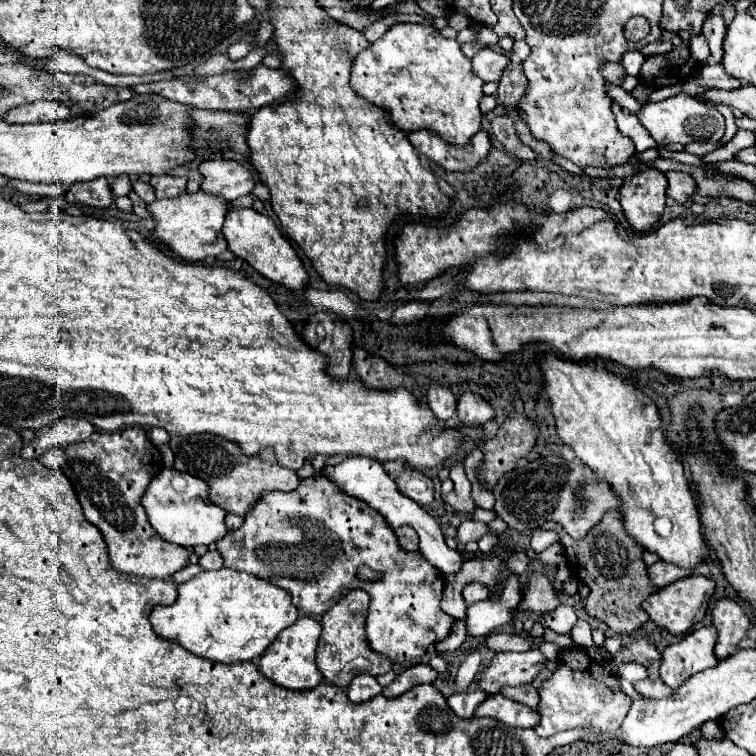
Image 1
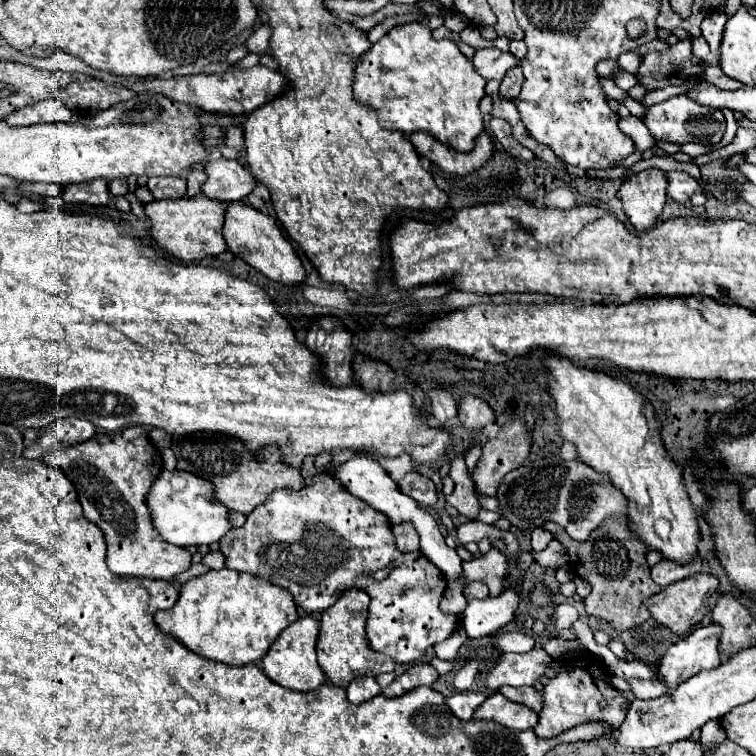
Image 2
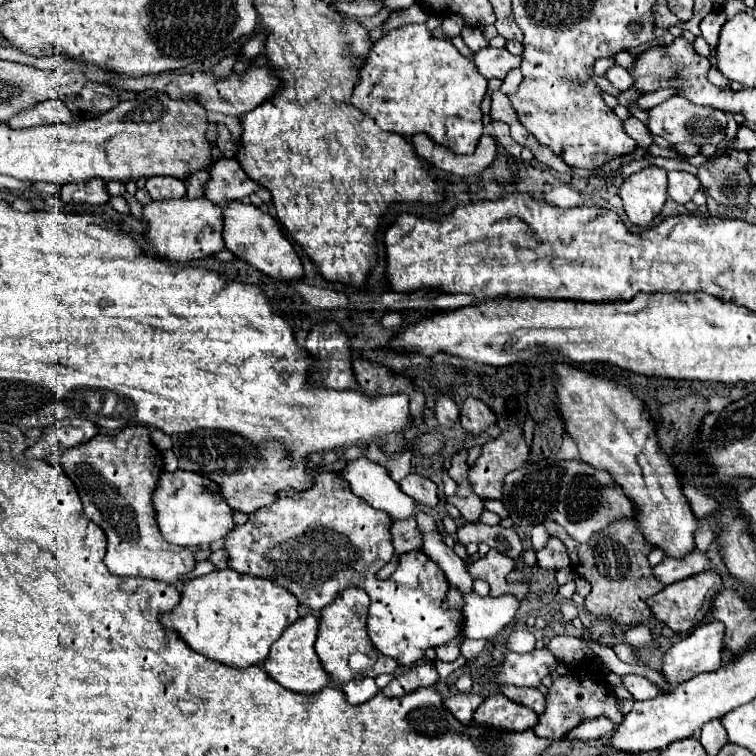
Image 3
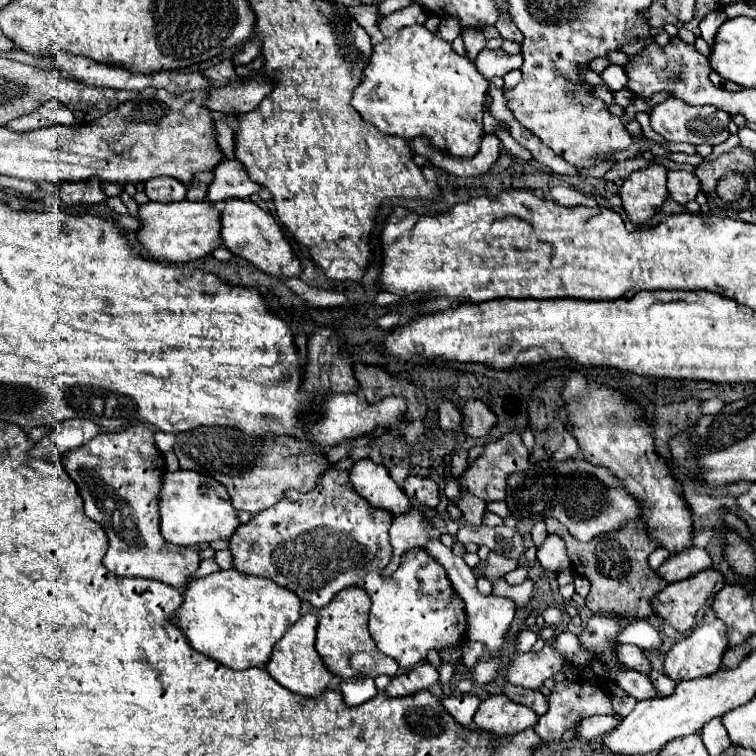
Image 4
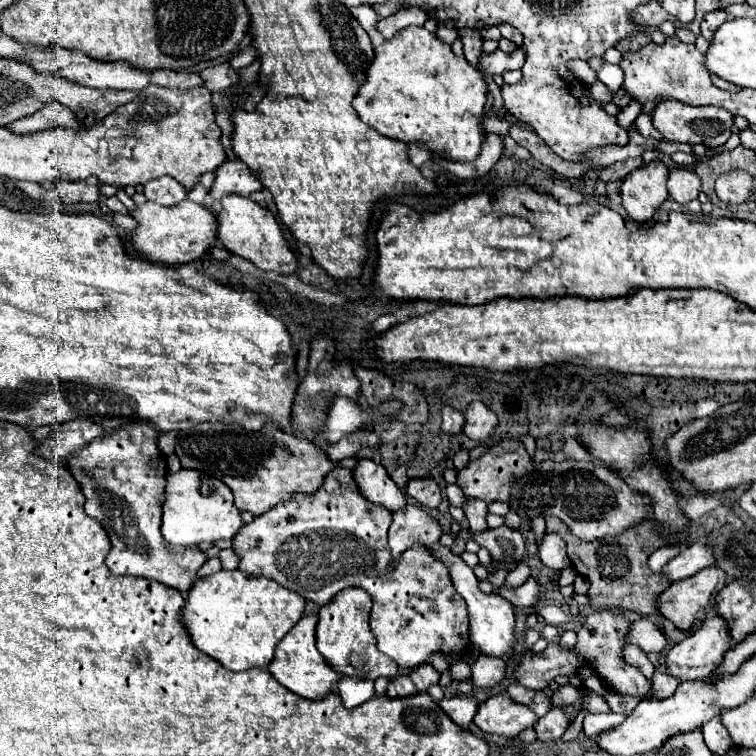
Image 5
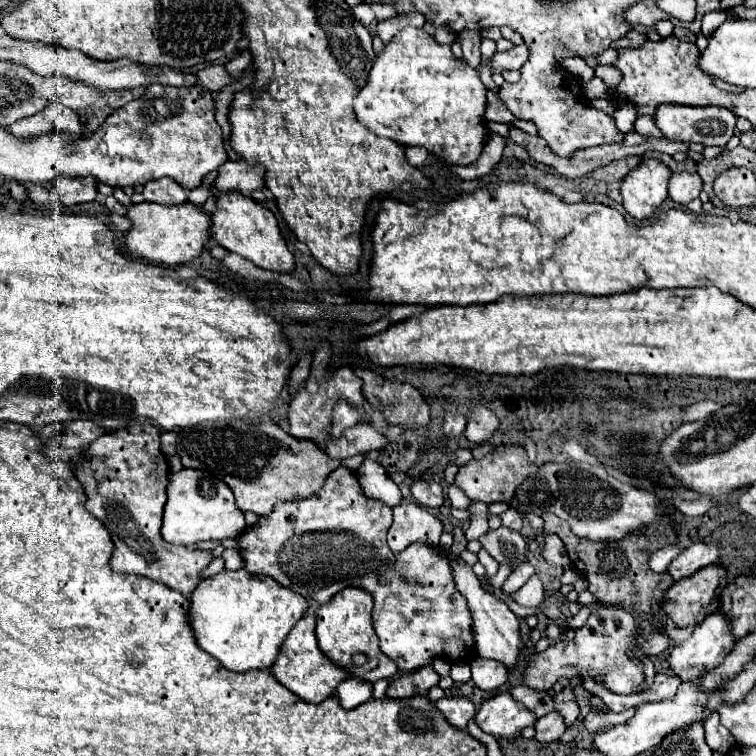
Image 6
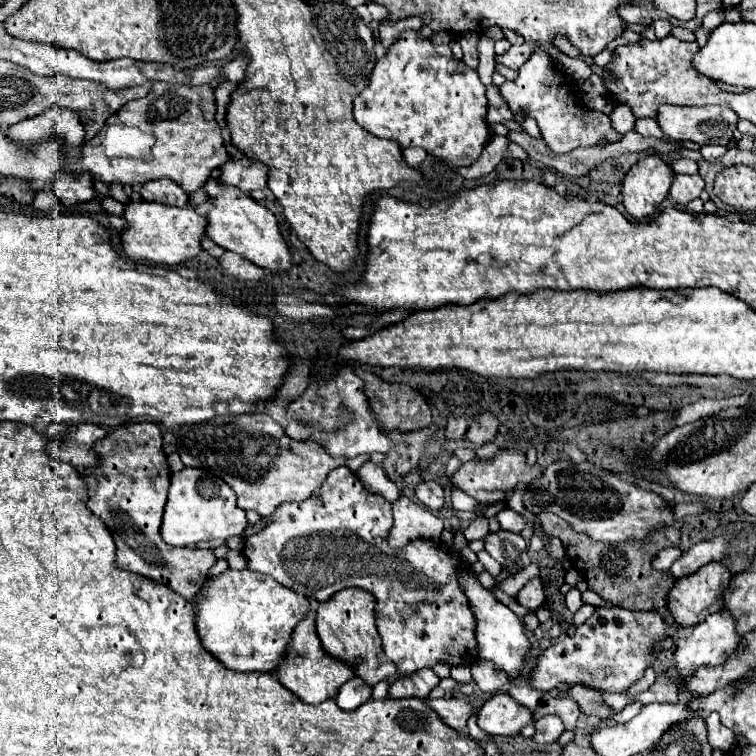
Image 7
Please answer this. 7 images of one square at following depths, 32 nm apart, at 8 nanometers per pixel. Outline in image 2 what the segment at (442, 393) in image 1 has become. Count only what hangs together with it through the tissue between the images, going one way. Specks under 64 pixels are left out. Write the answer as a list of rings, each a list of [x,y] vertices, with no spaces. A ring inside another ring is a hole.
[[[432,390],[430,398],[432,398],[432,414],[438,418],[438,422],[442,426],[454,422],[454,418],[458,416],[458,406],[454,398],[446,390]]]

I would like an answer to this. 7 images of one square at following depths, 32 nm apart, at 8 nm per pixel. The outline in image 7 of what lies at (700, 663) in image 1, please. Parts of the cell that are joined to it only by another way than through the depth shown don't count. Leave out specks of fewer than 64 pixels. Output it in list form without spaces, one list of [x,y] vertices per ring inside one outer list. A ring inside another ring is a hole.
[[[728,610],[714,612],[714,614],[706,616],[706,620],[702,624],[698,624],[692,630],[690,636],[678,640],[678,646],[676,646],[676,652],[674,652],[674,664],[676,664],[676,668],[678,668],[678,672],[682,676],[690,676],[700,666],[718,666],[718,664],[724,664],[726,658],[738,650],[740,640],[742,640],[742,636],[736,630],[734,616]]]

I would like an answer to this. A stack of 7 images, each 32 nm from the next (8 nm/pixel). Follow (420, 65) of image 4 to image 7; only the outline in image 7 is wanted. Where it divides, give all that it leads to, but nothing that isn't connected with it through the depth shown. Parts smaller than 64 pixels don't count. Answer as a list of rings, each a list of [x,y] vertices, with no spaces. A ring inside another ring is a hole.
[[[416,30],[402,34],[372,70],[370,84],[354,98],[354,120],[370,134],[398,142],[402,148],[420,146],[452,168],[470,166],[490,140],[486,120],[486,88],[478,72],[456,60],[450,46],[432,46]]]

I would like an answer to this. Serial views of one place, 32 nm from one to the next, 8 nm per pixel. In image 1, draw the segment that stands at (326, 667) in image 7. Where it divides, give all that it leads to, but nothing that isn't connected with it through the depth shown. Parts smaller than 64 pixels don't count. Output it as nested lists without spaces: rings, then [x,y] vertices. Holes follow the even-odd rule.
[[[304,616],[298,618],[292,626],[288,626],[274,642],[268,646],[264,652],[264,658],[260,658],[258,668],[266,678],[270,678],[274,684],[280,684],[290,690],[312,690],[320,682],[324,682],[324,676],[320,674],[316,666],[316,646],[318,646],[318,636],[320,636],[320,622]]]

